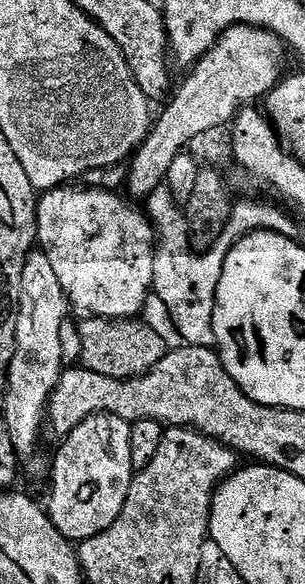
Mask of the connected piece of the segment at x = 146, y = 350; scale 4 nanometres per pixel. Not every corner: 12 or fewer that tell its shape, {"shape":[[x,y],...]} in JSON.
{"shape":[[141,319],[78,325],[81,368],[127,381],[168,350]]}

